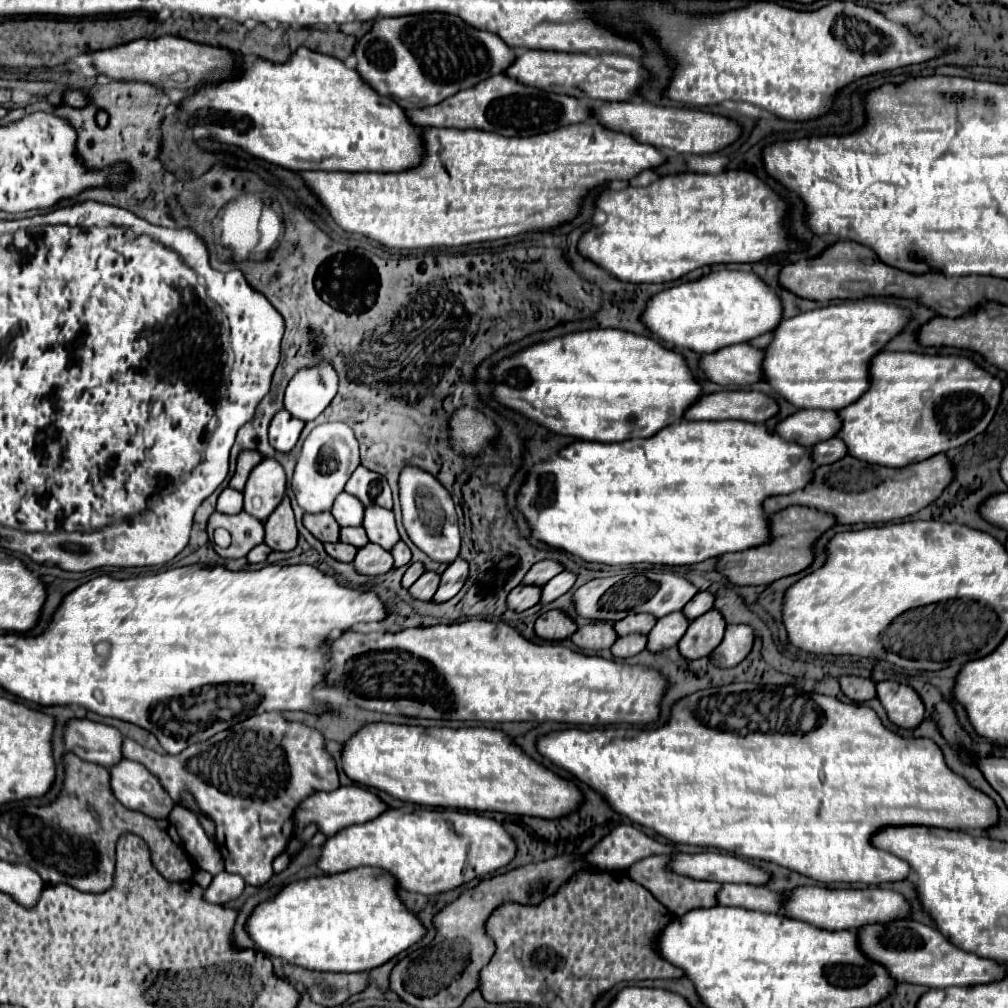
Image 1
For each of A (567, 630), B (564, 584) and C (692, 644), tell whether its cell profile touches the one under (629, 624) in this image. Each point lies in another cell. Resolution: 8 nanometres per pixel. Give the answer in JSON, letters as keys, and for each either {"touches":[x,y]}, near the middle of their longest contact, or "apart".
{"A":"apart","B":"apart","C":"apart"}

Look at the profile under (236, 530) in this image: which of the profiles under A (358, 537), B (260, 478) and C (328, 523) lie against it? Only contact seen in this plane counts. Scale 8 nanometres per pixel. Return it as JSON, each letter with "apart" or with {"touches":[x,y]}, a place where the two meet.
{"A":"apart","B":{"touches":[253,516]},"C":"apart"}

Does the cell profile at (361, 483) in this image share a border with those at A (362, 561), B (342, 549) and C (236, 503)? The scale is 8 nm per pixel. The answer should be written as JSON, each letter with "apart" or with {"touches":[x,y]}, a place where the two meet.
{"A":"apart","B":"apart","C":"apart"}

